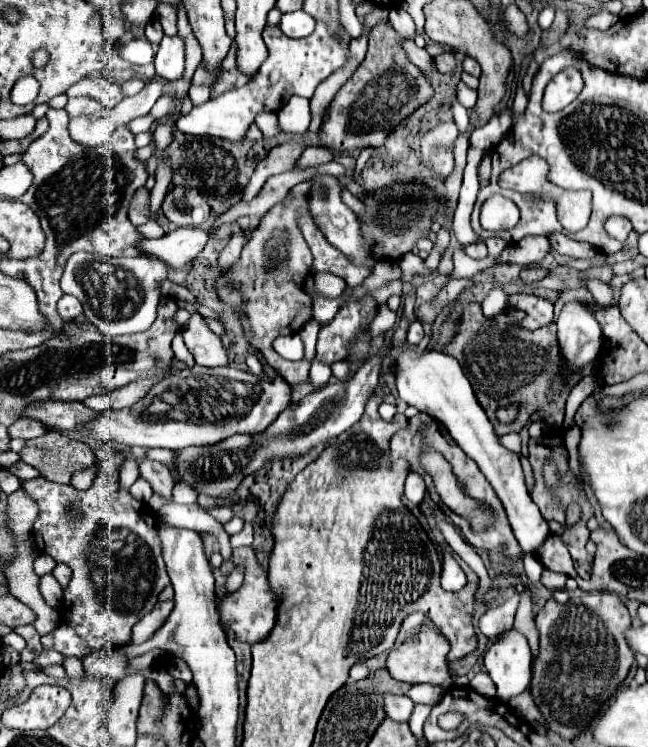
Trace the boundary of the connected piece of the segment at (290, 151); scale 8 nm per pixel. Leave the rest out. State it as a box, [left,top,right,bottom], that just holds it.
[245,143,303,201]

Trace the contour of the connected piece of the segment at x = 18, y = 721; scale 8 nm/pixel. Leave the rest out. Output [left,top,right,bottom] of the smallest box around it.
[3,685,71,729]

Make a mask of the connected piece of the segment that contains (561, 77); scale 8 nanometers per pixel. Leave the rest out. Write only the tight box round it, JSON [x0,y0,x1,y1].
[543,67,581,111]

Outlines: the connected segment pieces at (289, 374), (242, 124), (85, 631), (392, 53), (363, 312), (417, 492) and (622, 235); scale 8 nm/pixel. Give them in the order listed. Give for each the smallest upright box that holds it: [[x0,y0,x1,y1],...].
[[223,195,313,387],[177,21,349,141],[21,443,169,659],[319,21,433,149],[317,289,377,365],[405,473,425,505],[603,217,631,241]]

